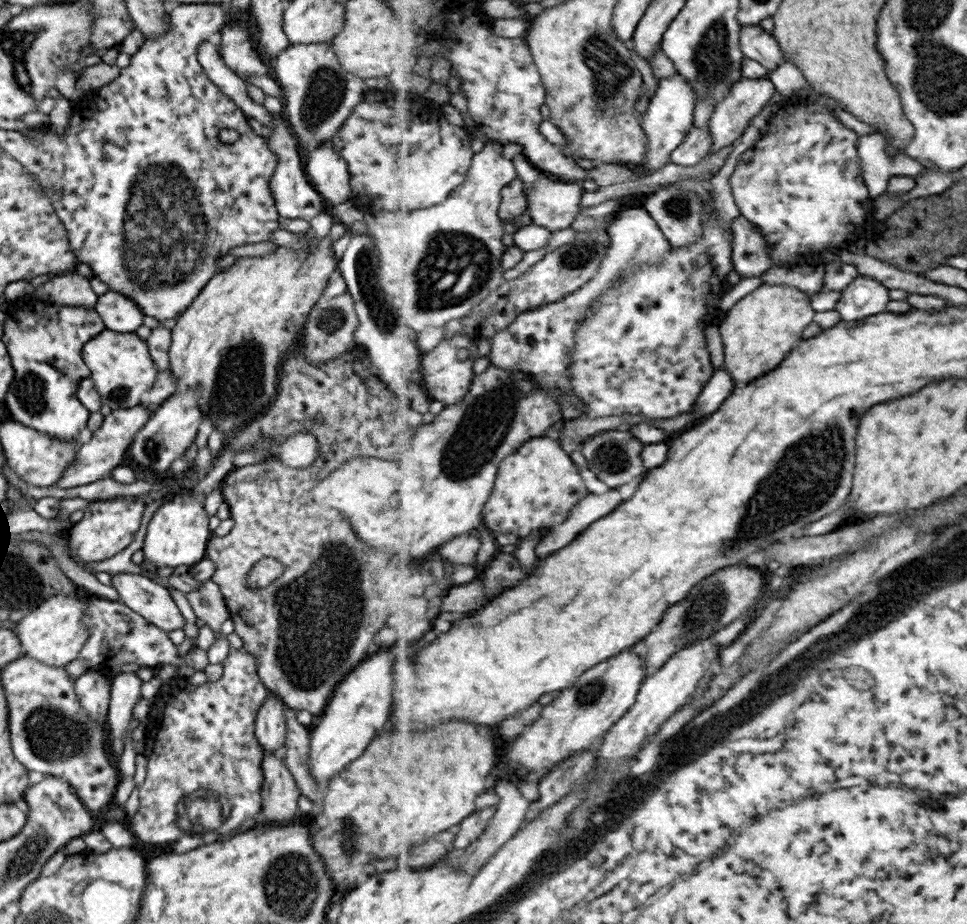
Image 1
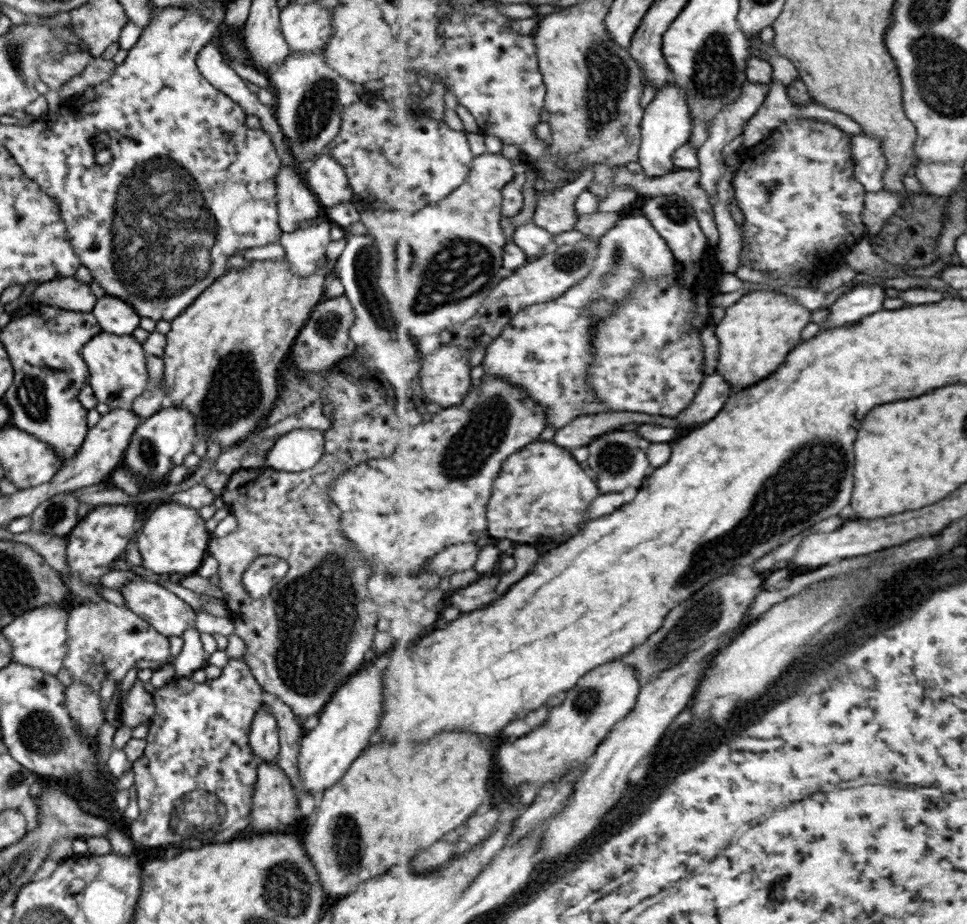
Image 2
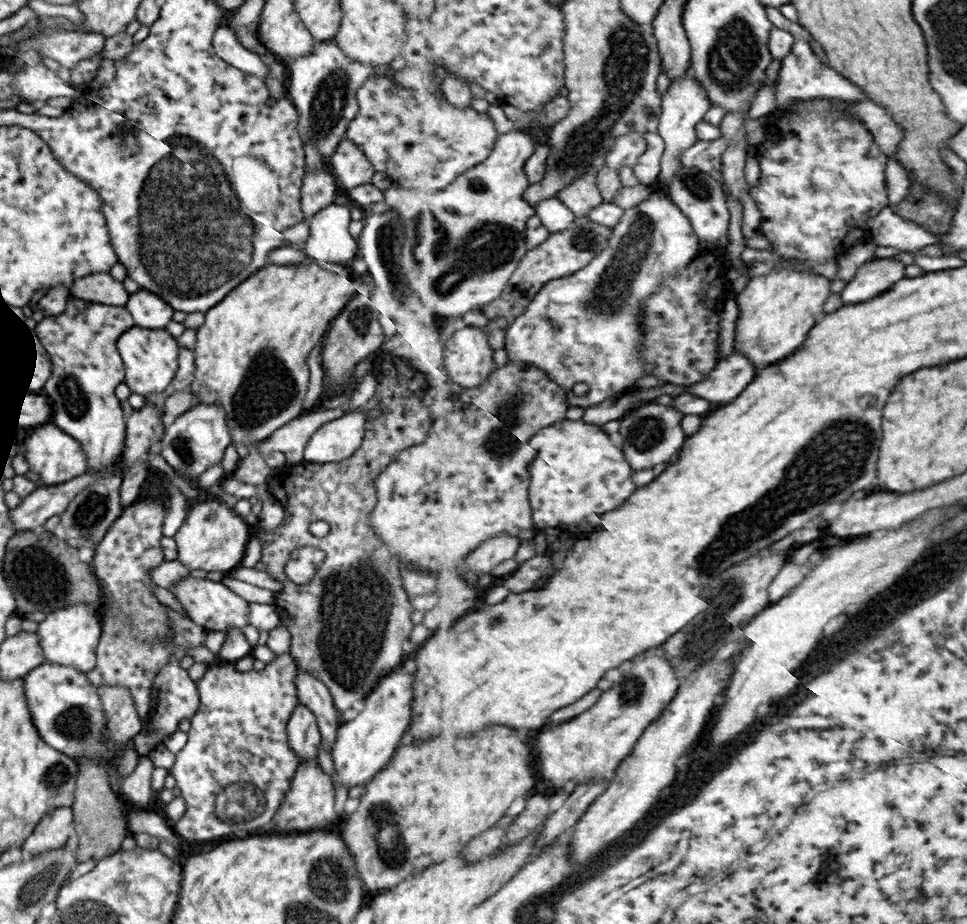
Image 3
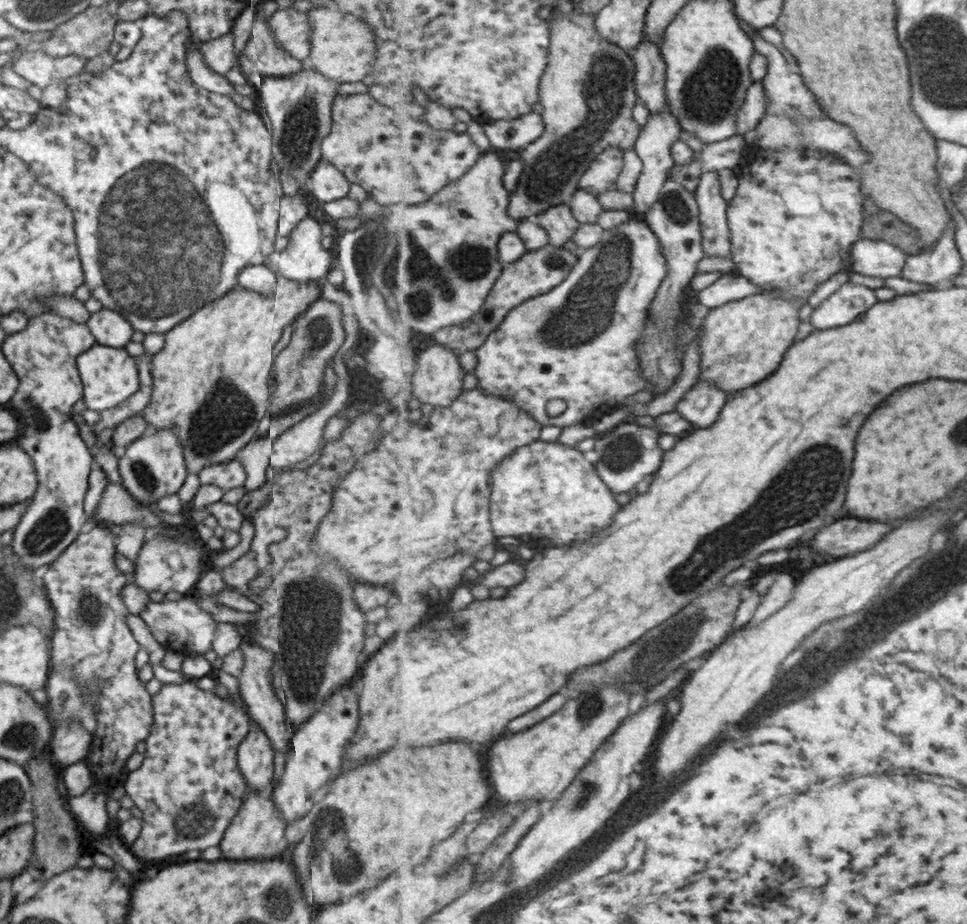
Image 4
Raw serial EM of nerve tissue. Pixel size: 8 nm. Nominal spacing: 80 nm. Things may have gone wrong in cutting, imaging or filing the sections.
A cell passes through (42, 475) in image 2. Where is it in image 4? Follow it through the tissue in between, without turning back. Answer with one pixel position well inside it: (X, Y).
(9, 475)

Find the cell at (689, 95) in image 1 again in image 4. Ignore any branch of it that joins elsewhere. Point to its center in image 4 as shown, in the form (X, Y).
(655, 144)

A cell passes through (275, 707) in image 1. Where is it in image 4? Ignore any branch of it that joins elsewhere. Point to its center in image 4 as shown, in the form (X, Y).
(254, 756)

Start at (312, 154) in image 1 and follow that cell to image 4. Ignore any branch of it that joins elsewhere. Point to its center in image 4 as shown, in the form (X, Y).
(327, 184)

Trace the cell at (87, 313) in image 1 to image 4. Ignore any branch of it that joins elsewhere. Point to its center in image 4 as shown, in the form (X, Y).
(43, 357)

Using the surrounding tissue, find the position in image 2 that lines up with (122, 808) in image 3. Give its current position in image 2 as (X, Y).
(77, 816)

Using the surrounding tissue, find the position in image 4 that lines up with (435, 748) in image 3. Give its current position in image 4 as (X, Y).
(391, 754)

